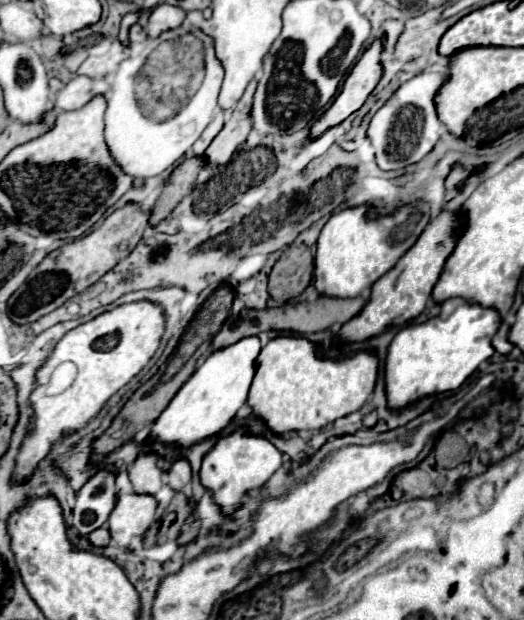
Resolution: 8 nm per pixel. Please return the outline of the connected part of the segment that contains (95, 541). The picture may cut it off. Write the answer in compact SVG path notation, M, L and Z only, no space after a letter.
M98 528L98 530L94 530L94 532L88 536L88 540L92 542L92 546L102 548L102 546L108 546L108 544L110 544L110 534L108 534L106 528Z

